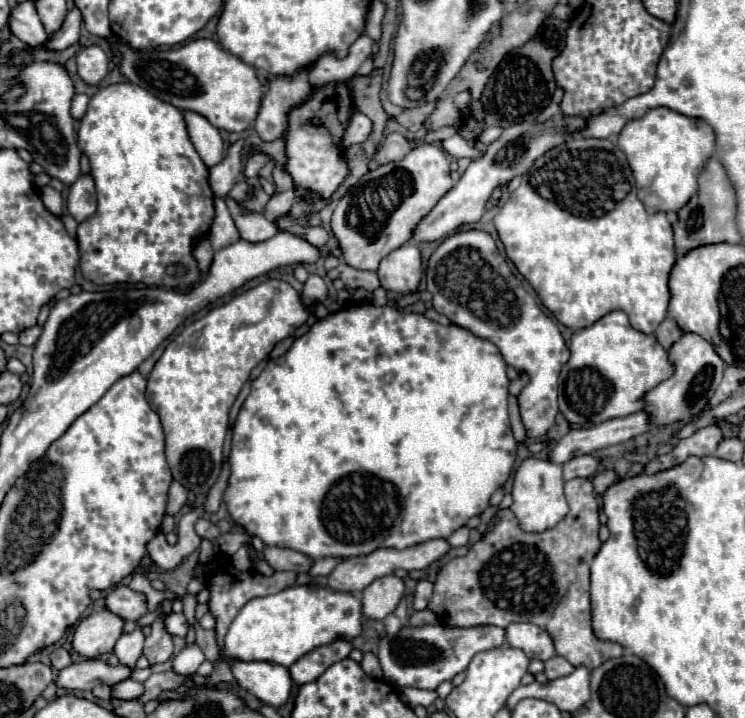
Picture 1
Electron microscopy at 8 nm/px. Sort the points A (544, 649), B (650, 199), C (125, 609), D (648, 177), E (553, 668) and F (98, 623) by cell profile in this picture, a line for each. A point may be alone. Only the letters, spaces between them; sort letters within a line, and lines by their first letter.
A
B D
C
E
F

